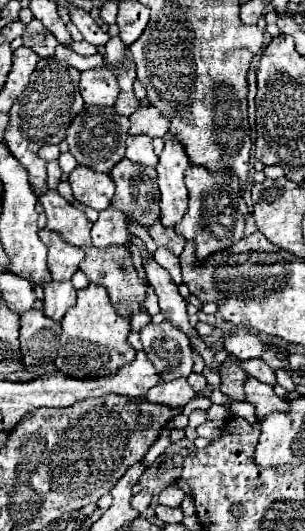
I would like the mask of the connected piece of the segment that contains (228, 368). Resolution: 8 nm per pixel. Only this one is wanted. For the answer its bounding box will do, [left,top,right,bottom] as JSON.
[220,356,248,400]

